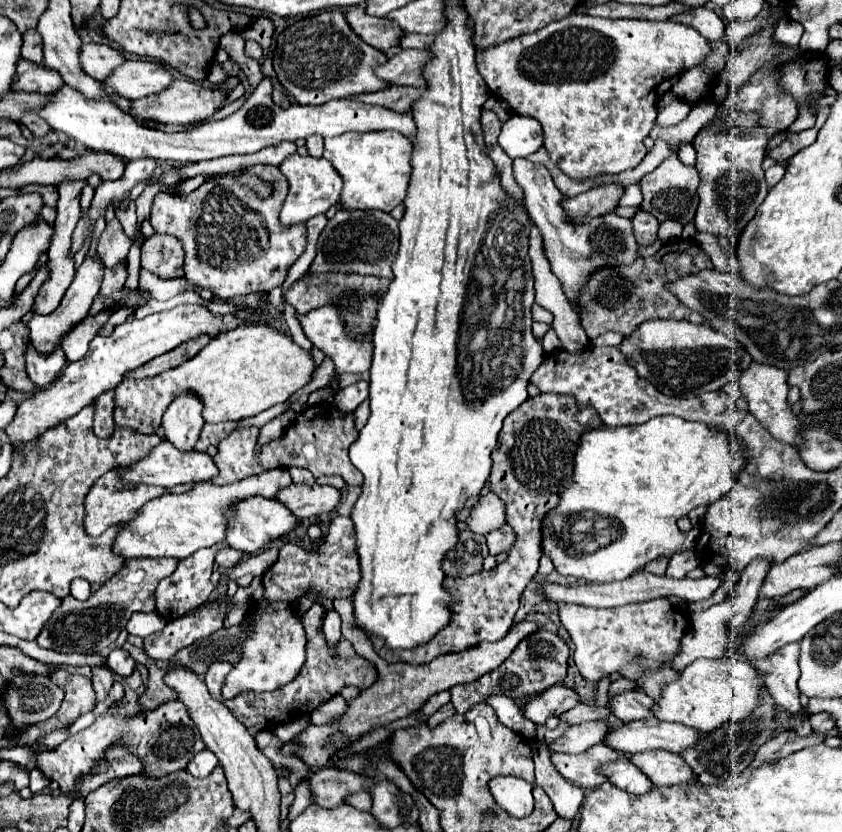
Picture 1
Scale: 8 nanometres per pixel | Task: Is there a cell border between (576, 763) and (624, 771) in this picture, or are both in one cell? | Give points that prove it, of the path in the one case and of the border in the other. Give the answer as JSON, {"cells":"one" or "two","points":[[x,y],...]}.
{"cells":"two","points":[[607,781],[607,778],[598,772],[598,768],[601,768],[605,763],[610,763],[614,760],[623,760],[628,758]]}

